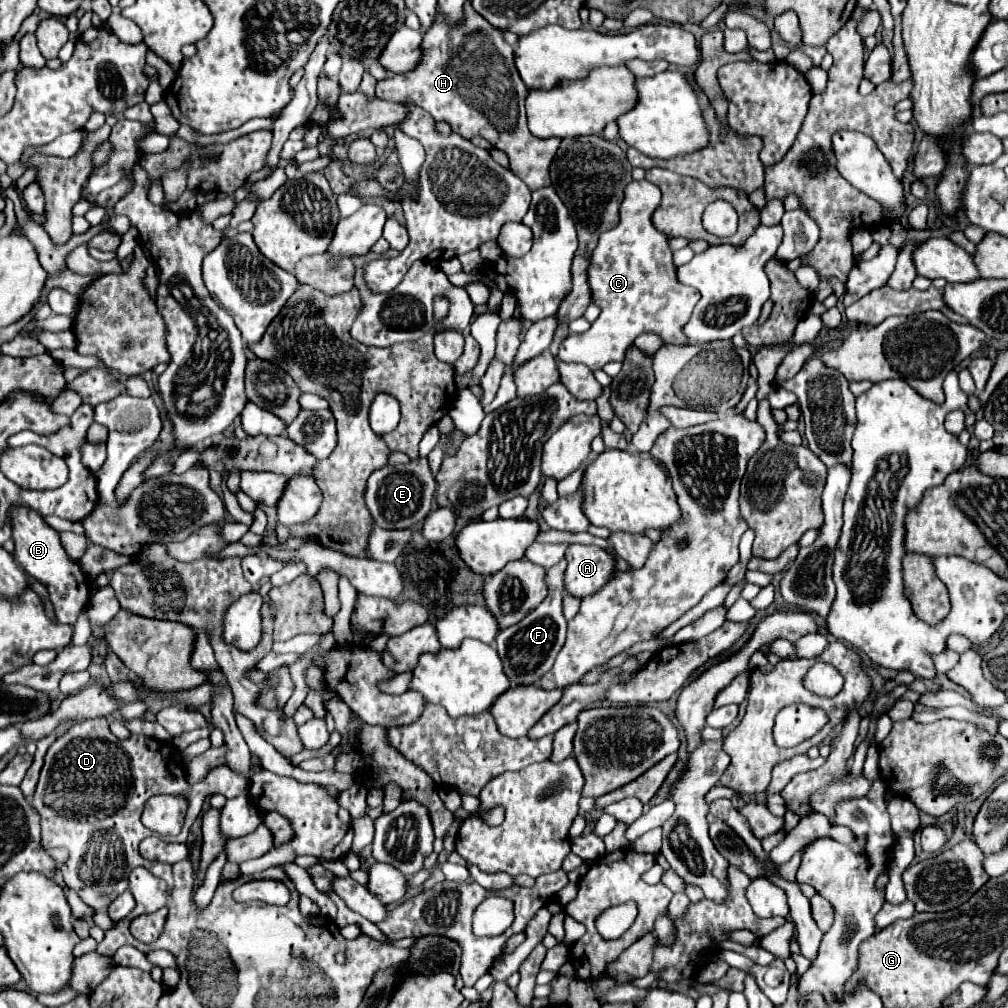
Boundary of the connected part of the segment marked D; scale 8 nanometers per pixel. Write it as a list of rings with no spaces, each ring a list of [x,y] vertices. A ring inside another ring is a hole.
[[[103,719],[75,723],[49,747],[33,795],[33,807],[41,815],[41,845],[47,851],[55,847],[69,851],[69,859],[59,871],[65,885],[75,889],[83,903],[93,909],[107,909],[109,903],[127,889],[127,877],[137,865],[143,865],[167,883],[173,881],[169,863],[149,861],[139,853],[139,843],[151,835],[141,823],[143,805],[149,797],[159,793],[185,793],[189,797],[185,827],[177,835],[177,841],[185,843],[205,797],[221,793],[227,799],[235,799],[249,793],[249,783],[241,781],[227,765],[215,767],[207,779],[197,785],[185,781],[183,769],[181,753],[171,745],[153,743],[143,735],[119,739]]]

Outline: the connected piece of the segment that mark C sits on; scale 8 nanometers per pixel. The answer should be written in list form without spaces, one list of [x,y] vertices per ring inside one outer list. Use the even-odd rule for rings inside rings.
[[[633,181],[625,189],[625,199],[623,199],[621,209],[619,209],[621,221],[615,229],[601,233],[599,245],[597,245],[593,259],[591,259],[591,265],[589,265],[589,285],[591,285],[591,293],[593,293],[595,303],[601,307],[601,315],[593,321],[589,331],[585,331],[581,335],[569,335],[561,343],[561,349],[559,349],[561,361],[583,363],[591,371],[597,371],[603,365],[607,365],[609,361],[623,361],[627,347],[633,345],[635,337],[645,333],[645,331],[659,333],[665,343],[675,343],[675,345],[687,343],[685,335],[681,333],[681,325],[685,325],[685,321],[689,321],[693,305],[699,301],[701,295],[697,293],[697,289],[681,285],[675,279],[675,267],[671,263],[673,253],[667,245],[665,235],[661,231],[657,231],[651,223],[651,215],[659,205],[661,205],[661,191],[657,189],[657,185],[653,185],[649,181]]]

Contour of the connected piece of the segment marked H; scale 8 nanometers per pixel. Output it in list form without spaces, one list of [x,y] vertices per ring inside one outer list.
[[[465,5],[465,25],[461,29],[449,29],[441,17],[435,19],[433,27],[423,35],[421,43],[421,59],[417,63],[417,69],[411,69],[407,73],[397,73],[387,79],[377,81],[375,95],[385,101],[393,103],[409,103],[419,109],[425,109],[435,121],[445,121],[453,133],[463,135],[465,139],[471,139],[475,135],[485,137],[495,149],[501,149],[509,157],[509,169],[521,177],[521,181],[531,189],[543,189],[551,185],[549,179],[549,165],[555,157],[555,151],[561,143],[561,139],[539,139],[535,137],[527,127],[525,117],[525,97],[527,91],[515,65],[513,65],[513,49],[503,41],[501,31],[497,31],[493,25],[489,25],[479,13],[473,11],[471,5]]]

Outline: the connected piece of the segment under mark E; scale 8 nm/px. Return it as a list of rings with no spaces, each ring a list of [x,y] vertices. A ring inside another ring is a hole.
[[[425,457],[413,459],[405,465],[385,465],[371,473],[365,489],[365,505],[373,521],[383,529],[411,529],[421,523],[431,511],[435,493],[435,477]]]

